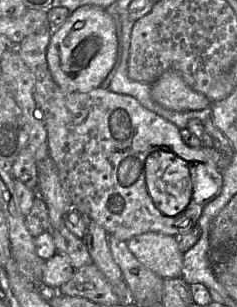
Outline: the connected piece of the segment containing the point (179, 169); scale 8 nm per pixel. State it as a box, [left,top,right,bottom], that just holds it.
[16,30,221,275]

